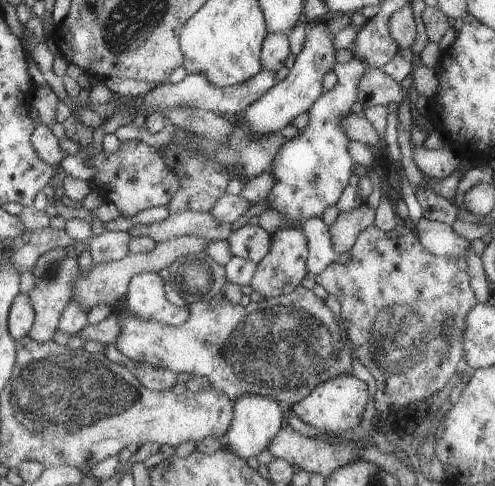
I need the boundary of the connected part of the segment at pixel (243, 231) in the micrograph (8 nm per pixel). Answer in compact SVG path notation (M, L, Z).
M245 225L229 236L229 245L234 256L258 264L270 252L271 234L260 225Z

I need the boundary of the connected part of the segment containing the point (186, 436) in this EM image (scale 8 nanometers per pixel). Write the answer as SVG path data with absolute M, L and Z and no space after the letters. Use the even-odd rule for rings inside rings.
M30 336L19 339L19 362L16 363L15 375L11 378L11 383L4 389L3 392L3 406L1 407L1 416L3 417L3 441L2 441L2 461L10 464L11 468L17 470L24 461L36 460L46 465L46 468L53 466L70 465L80 467L85 470L87 468L94 468L100 463L108 462L111 456L122 455L124 448L134 443L141 443L145 445L148 442L155 442L158 444L169 444L176 446L194 440L196 443L200 440L207 439L208 436L212 438L223 438L231 430L232 419L235 418L234 402L222 390L210 388L200 392L192 392L186 389L181 394L176 394L174 391L166 392L152 392L145 386L139 377L136 377L131 371L130 366L118 364L116 361L110 360L106 353L92 353L85 349L72 349L68 345L60 345L54 340L50 342L40 342Z

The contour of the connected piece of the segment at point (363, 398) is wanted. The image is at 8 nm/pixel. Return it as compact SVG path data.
M344 374L320 382L316 385L316 388L312 389L310 395L290 408L306 424L314 426L318 431L339 435L360 424L360 420L363 419L362 413L366 410L366 404L368 404L368 384L365 381L362 382L362 379L358 379L356 376Z

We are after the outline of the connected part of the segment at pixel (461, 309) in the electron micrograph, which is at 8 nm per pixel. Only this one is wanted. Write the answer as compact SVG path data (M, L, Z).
M399 222L394 229L382 231L372 224L357 234L351 258L344 264L331 262L316 275L315 282L340 301L342 322L353 346L355 358L375 378L374 404L378 412L398 412L400 408L422 402L442 390L458 371L466 355L465 329L467 316L479 302L471 287L467 260L458 256L438 256L428 252L414 227Z

